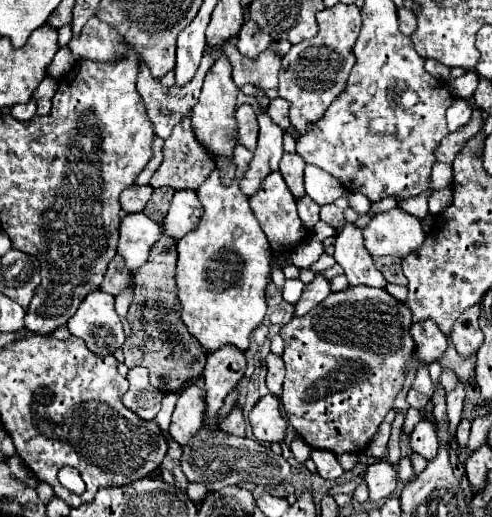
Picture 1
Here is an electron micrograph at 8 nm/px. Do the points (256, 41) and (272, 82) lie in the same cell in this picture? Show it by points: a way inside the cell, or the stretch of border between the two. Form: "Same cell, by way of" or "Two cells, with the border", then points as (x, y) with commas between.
Two cells, with the border (234, 40), (235, 45), (238, 47), (238, 50), (244, 56), (253, 59), (256, 59), (259, 56), (259, 53), (262, 53), (273, 41)

